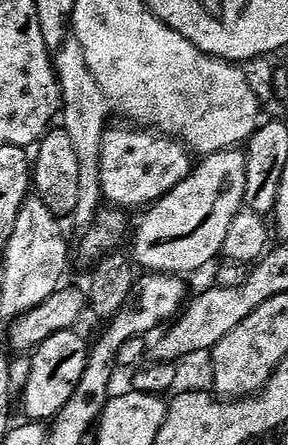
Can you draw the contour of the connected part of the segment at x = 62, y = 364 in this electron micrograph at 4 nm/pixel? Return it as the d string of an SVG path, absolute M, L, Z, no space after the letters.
M70 329L49 335L49 339L34 350L29 383L21 392L23 413L27 416L24 418L28 422L50 422L61 411L61 407L65 407L65 403L73 399L73 391L77 391L81 377L85 375L88 356L88 342L83 342L79 331Z

